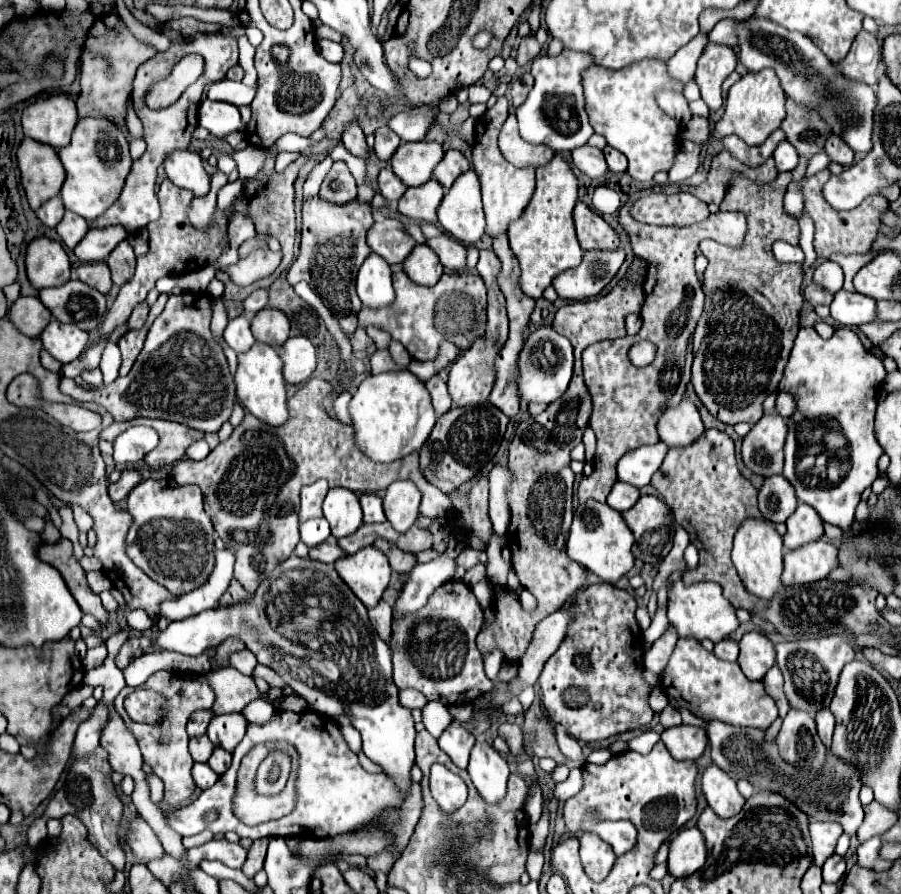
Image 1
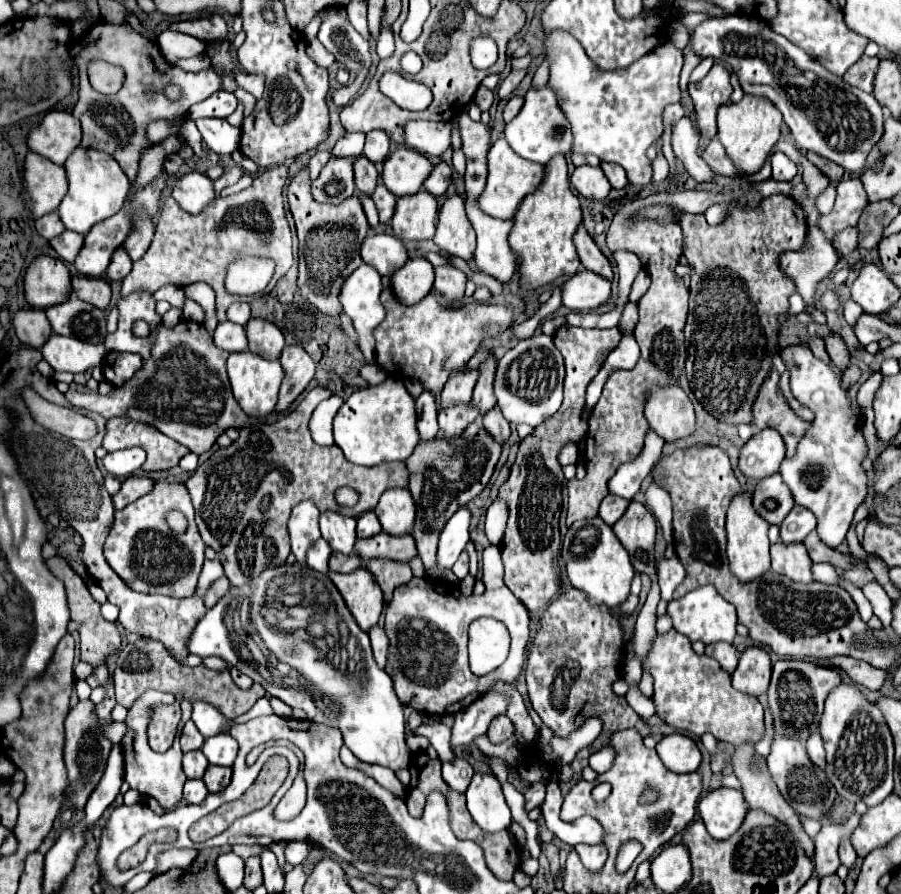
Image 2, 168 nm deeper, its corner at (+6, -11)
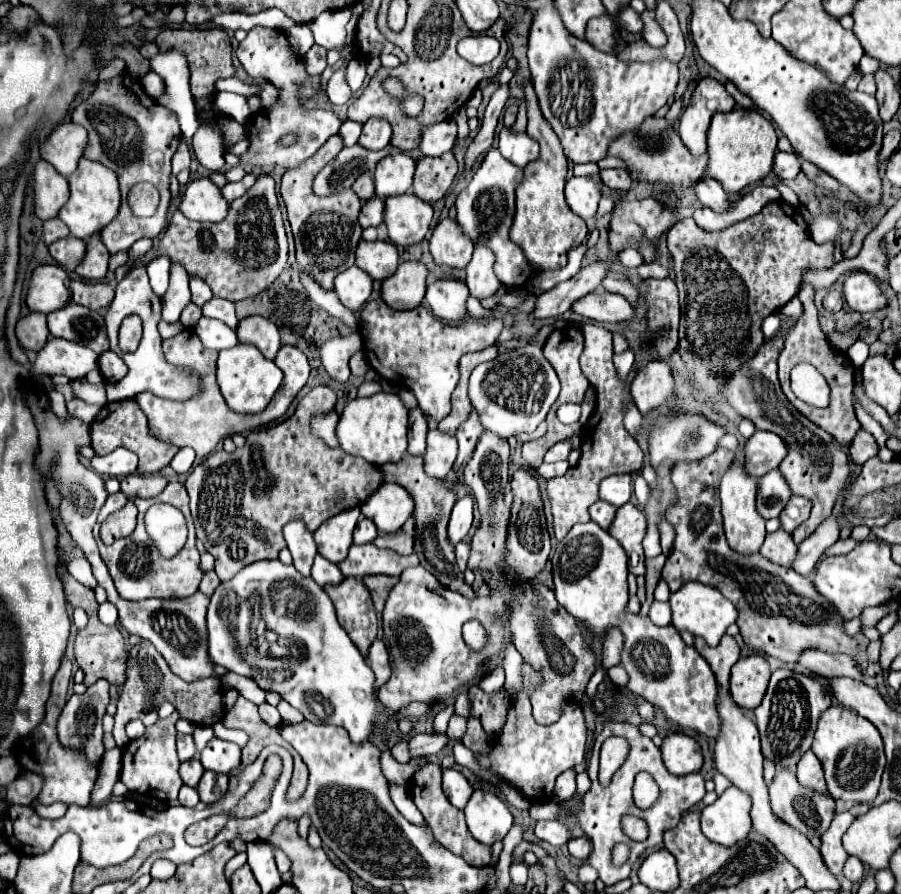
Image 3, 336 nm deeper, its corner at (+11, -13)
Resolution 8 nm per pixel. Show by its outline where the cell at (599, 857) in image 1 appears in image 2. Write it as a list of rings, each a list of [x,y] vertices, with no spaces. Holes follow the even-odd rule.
[[[577,844],[575,846],[583,866],[591,872],[597,872],[603,868],[605,860],[607,860],[607,848],[605,844]]]

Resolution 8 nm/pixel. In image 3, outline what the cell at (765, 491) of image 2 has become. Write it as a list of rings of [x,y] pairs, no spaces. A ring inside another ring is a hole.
[[[772,470],[764,474],[764,478],[758,478],[758,496],[756,496],[756,510],[764,520],[778,518],[778,514],[784,510],[786,502],[790,500],[792,492],[782,478],[778,470]]]

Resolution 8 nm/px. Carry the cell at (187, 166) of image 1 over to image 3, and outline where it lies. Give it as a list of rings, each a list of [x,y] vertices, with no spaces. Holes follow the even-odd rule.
[[[198,178],[186,184],[178,208],[190,220],[220,222],[228,212],[228,202],[222,198],[220,188],[210,178]]]

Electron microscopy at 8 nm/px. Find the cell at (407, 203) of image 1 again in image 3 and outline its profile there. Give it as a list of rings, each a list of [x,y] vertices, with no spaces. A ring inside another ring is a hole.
[[[402,194],[402,196],[392,196],[386,198],[386,208],[384,208],[384,224],[388,226],[388,238],[396,246],[410,246],[418,244],[424,240],[426,232],[430,230],[432,222],[432,206],[414,194]]]

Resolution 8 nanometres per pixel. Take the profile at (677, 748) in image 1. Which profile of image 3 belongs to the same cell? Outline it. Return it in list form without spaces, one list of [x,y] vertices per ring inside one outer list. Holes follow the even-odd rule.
[[[670,734],[662,740],[662,760],[672,774],[690,774],[702,768],[702,752],[694,738],[686,734]]]

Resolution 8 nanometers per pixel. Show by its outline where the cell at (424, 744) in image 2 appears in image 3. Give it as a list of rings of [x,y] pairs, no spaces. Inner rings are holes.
[[[414,734],[414,736],[408,740],[408,744],[410,744],[410,754],[412,754],[412,756],[438,754],[448,742],[450,742],[448,734]]]

